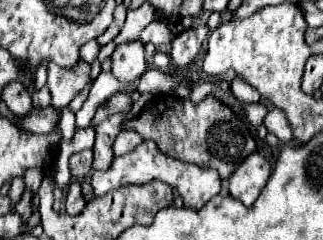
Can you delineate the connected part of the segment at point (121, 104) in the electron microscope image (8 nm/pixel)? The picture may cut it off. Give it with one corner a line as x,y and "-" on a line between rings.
114,94
114,96
108,98
108,106
106,106
106,108
102,108
102,106
98,108
98,112
96,112
92,124
96,126
96,124
100,124
104,118
108,118
108,116
112,116
112,114
116,114
116,112
128,112
128,110
130,110
130,96
128,96
128,94

